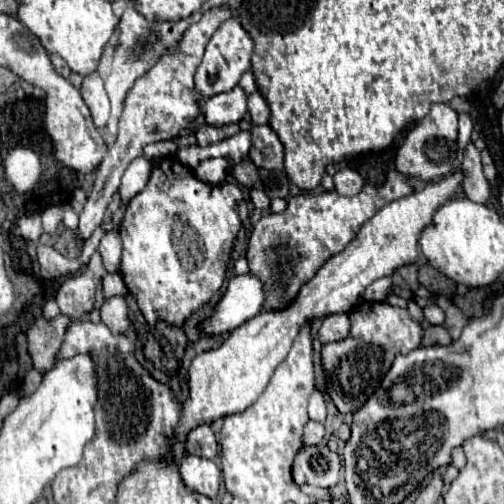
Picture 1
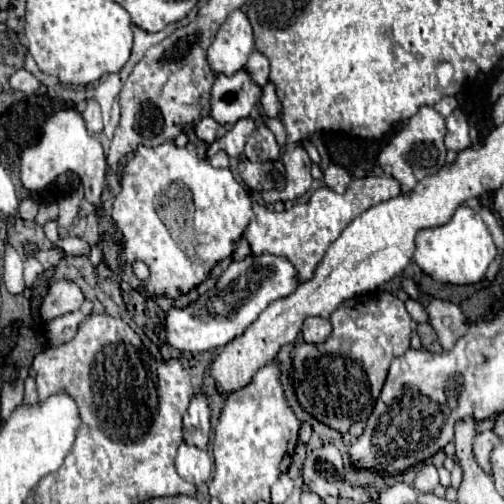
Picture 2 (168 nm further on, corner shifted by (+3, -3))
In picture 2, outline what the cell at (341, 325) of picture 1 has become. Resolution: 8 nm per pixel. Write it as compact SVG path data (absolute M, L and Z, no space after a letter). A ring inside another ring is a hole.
M306 318L304 322L304 330L302 330L302 336L308 344L320 344L324 342L332 332L332 324L330 320L326 318Z

